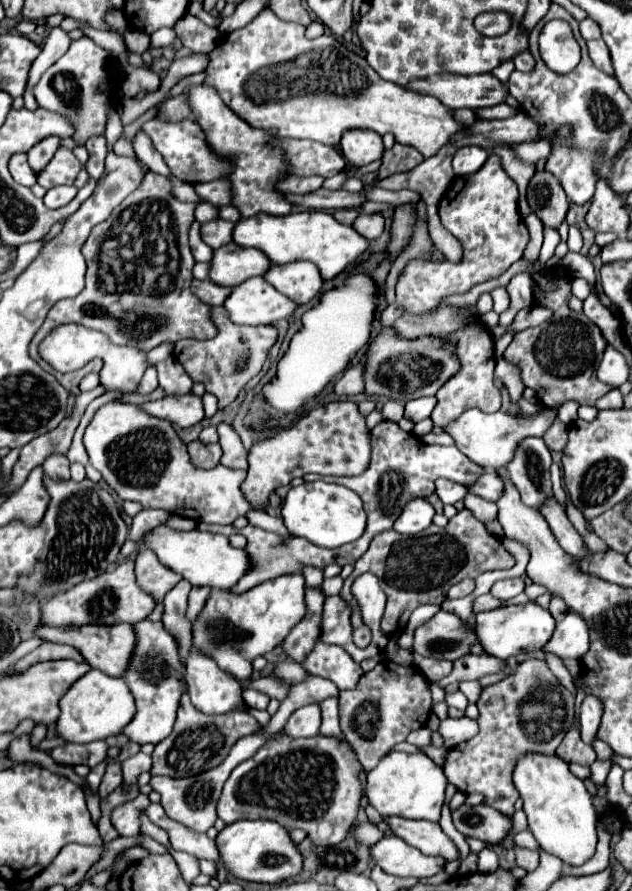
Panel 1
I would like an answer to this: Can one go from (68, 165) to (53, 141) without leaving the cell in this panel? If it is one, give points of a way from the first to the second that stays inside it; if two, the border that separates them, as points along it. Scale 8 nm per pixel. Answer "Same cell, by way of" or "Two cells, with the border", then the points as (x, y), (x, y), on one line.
Two cells, with the border (36, 174), (40, 173), (40, 170), (43, 170), (44, 166), (47, 166), (47, 163), (51, 161), (53, 155), (55, 155), (57, 149), (60, 147)

